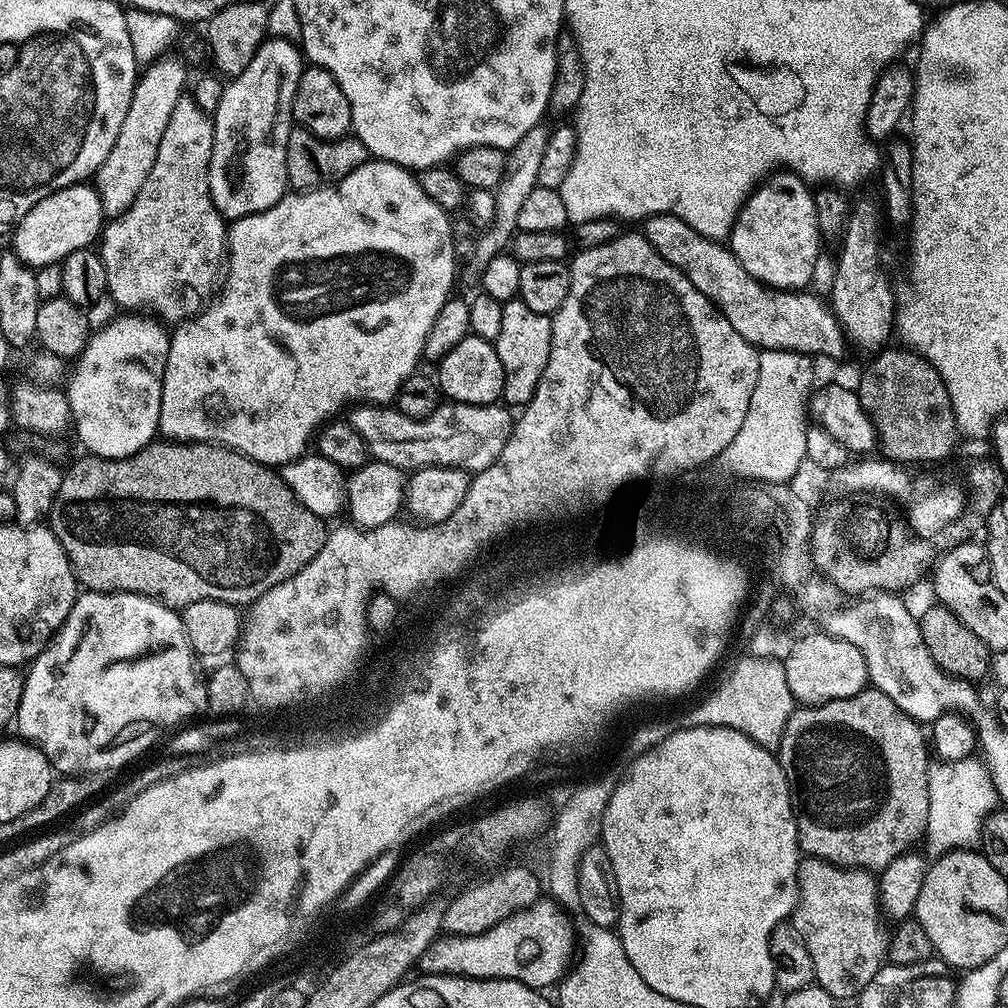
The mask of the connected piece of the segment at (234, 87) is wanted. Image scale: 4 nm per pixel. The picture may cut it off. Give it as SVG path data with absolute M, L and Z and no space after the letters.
M265 39L258 46L250 66L242 74L231 77L223 85L221 101L212 116L212 153L208 167L210 194L216 201L216 209L223 214L225 221L240 220L243 216L270 210L289 191L286 174L286 146L294 127L292 103L298 90L300 76L306 61L301 49L293 41Z

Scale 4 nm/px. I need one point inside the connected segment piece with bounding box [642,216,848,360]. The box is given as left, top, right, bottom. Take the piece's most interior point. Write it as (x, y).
(778, 319)

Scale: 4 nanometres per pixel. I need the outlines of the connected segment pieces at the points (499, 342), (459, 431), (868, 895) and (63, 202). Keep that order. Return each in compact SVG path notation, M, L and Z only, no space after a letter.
M519 298L503 301L503 305L502 334L498 334L498 338L494 342L494 347L498 354L498 362L502 362L502 374L504 375L504 395L502 400L508 406L513 406L512 404L523 406L530 402L534 390L538 390L538 382L542 378L542 370L546 370L546 362L550 358L552 316L543 316L534 310L530 310L530 306L526 306L526 302L522 302Z
M444 402L427 419L407 417L395 407L379 404L361 403L352 410L346 419L364 440L369 457L401 470L462 468L469 474L486 470L486 466L496 461L502 446L506 446L514 423L513 413L508 413L511 411L500 402L486 405Z
M808 856L800 861L796 881L800 887L800 894L796 897L796 911L792 913L790 923L794 926L794 930L798 930L798 934L802 934L802 942L806 942L806 950L810 950L810 958L814 962L814 974L816 975L815 983L819 984L821 988L825 988L838 1002L844 1002L844 1000L855 1001L859 997L861 990L870 982L870 978L874 978L874 974L878 974L878 970L884 967L888 954L890 936L887 931L884 933L880 929L882 907L877 877L871 871L862 868L841 868L840 865L832 864L829 860L819 860L817 856Z
M91 183L71 184L38 202L26 218L16 223L11 247L22 263L35 270L47 264L60 264L74 250L92 248L99 241L106 217L102 202Z

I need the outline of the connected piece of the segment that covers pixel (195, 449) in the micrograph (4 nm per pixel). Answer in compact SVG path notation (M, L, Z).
M157 438L126 458L107 460L91 454L84 454L81 457L81 460L74 461L69 468L66 468L62 486L58 486L58 494L54 498L52 509L47 514L46 524L60 543L68 564L72 567L72 573L85 589L94 592L133 592L139 596L148 596L151 600L158 600L167 608L177 610L183 610L186 606L203 600L221 600L227 604L248 606L259 596L266 594L266 590L278 586L278 582L294 578L294 574L298 574L298 570L302 570L302 566L306 566L306 562L310 562L310 558L314 558L314 554L318 554L318 550L322 550L324 545L325 521L310 510L306 510L306 506L302 506L302 502L294 498L277 471L222 444L177 442Z

